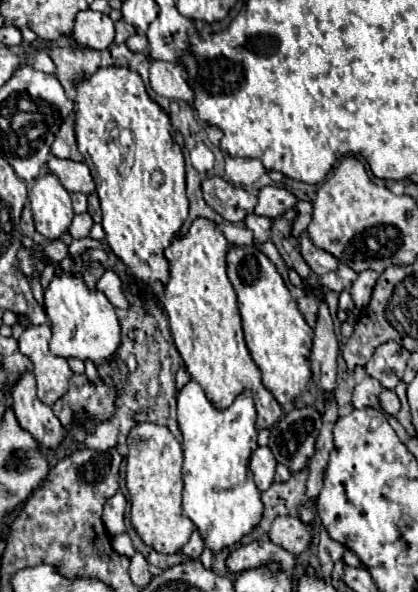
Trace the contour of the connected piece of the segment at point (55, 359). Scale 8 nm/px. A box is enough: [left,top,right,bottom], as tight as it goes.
[18,324,72,406]

